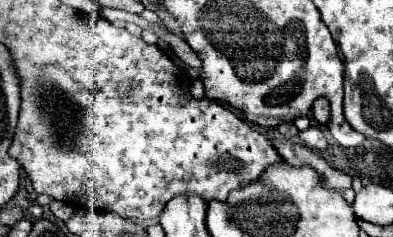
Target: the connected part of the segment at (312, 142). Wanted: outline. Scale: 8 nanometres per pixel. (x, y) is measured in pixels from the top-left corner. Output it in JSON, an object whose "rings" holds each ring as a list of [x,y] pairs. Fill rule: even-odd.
{"rings":[[[310,126],[306,132],[300,132],[298,138],[310,148],[310,150],[326,150],[328,148],[328,140],[324,136],[324,132],[318,126]]]}

